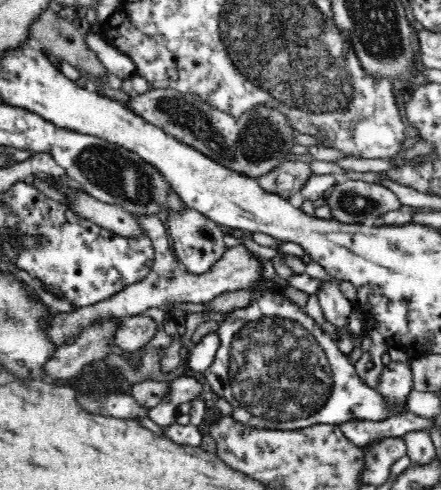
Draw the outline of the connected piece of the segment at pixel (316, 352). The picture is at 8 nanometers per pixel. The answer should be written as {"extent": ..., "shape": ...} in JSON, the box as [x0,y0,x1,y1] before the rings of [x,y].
{"extent":[204,286,409,429],"shape":[[[256,286],[255,294],[250,305],[243,309],[235,309],[233,313],[227,315],[228,318],[221,324],[218,332],[221,335],[221,346],[219,347],[210,367],[205,371],[204,376],[210,383],[212,390],[219,396],[230,402],[233,406],[233,417],[242,421],[244,424],[250,424],[258,428],[290,429],[313,427],[316,425],[341,425],[349,420],[369,420],[382,422],[396,416],[409,408],[409,400],[404,396],[399,400],[397,396],[386,396],[380,391],[372,391],[368,386],[362,385],[357,376],[354,364],[349,356],[340,352],[337,342],[334,341],[322,328],[310,318],[304,309],[299,308],[292,303],[288,297],[282,297],[275,291],[260,291]]]}

